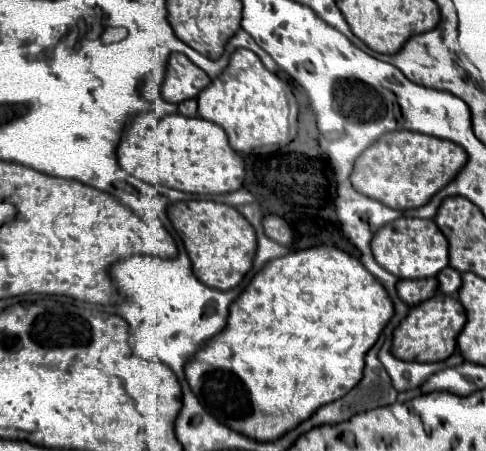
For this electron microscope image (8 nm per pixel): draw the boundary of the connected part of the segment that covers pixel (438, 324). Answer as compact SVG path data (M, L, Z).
M436 293L436 297L414 305L392 333L392 355L406 361L444 361L456 349L456 335L462 331L466 315L462 305L450 295Z

